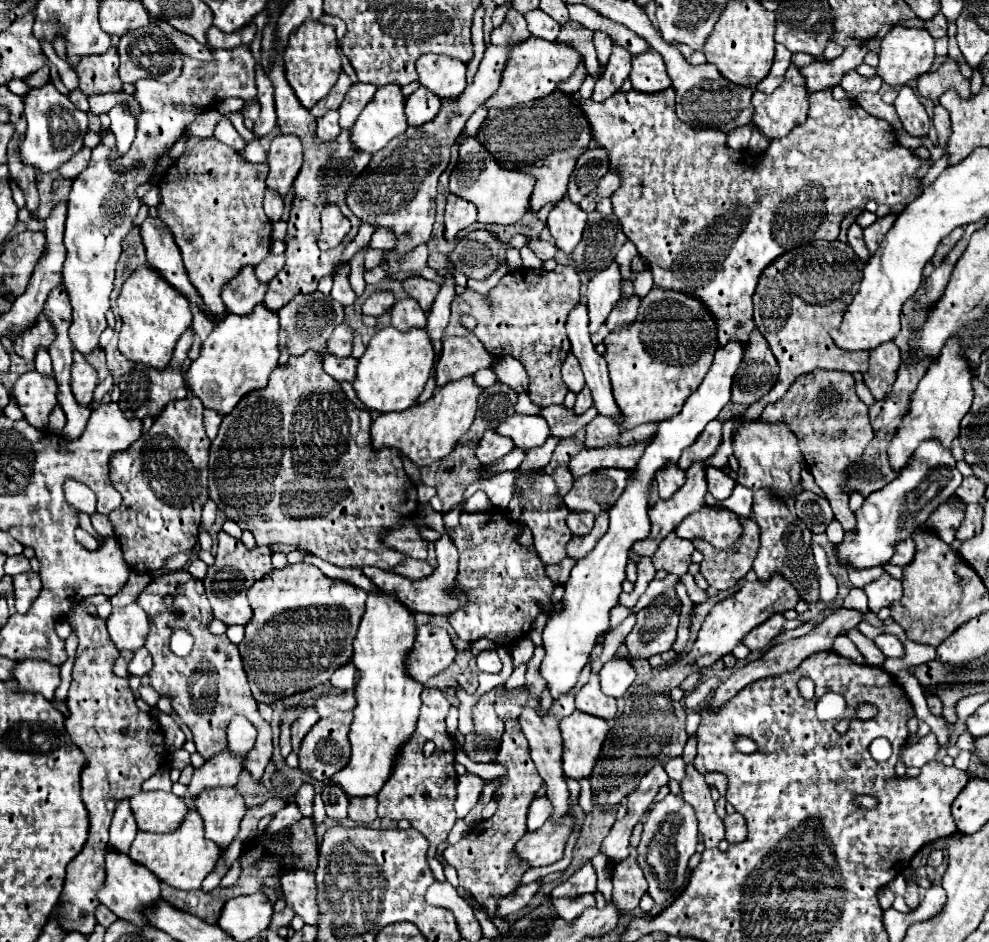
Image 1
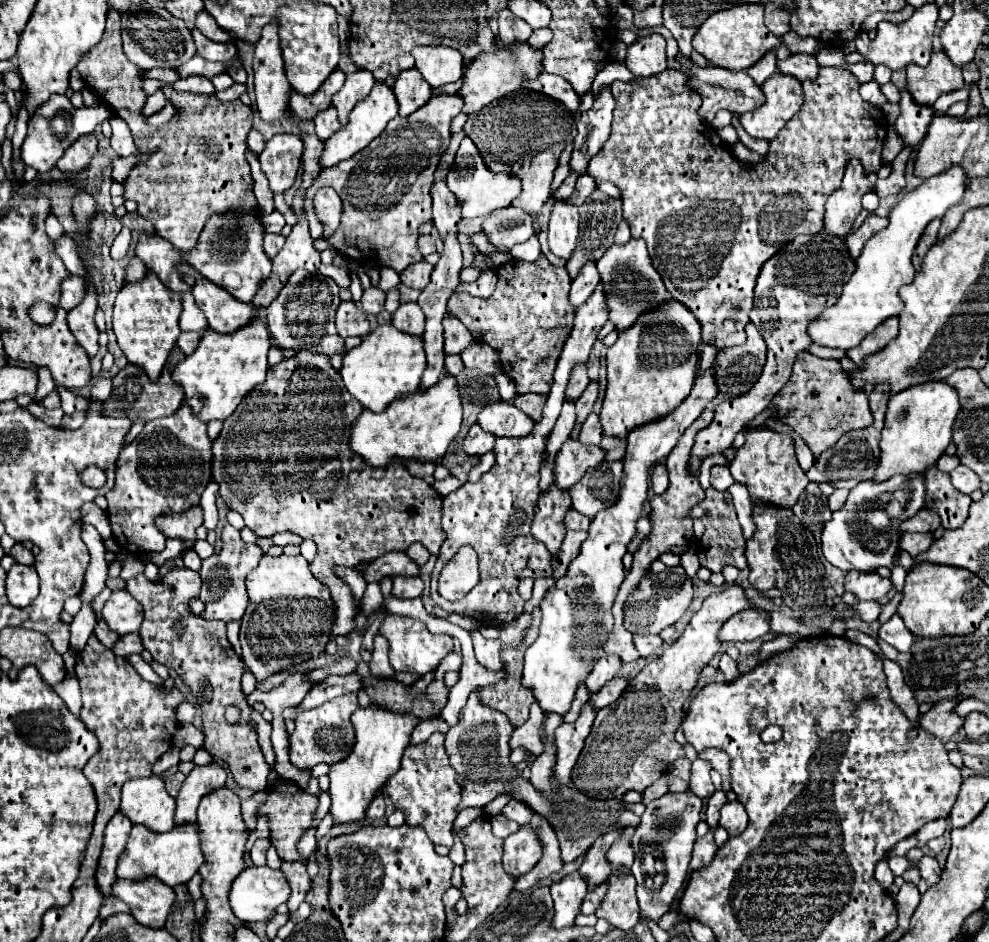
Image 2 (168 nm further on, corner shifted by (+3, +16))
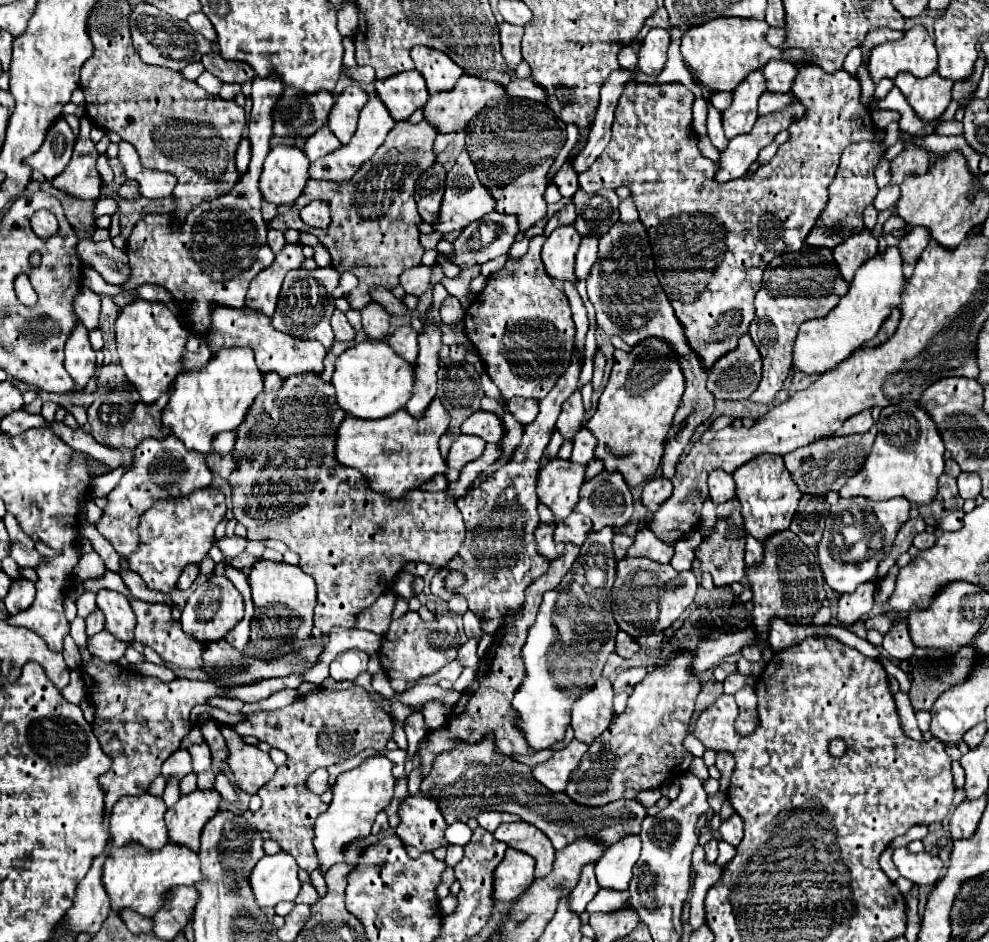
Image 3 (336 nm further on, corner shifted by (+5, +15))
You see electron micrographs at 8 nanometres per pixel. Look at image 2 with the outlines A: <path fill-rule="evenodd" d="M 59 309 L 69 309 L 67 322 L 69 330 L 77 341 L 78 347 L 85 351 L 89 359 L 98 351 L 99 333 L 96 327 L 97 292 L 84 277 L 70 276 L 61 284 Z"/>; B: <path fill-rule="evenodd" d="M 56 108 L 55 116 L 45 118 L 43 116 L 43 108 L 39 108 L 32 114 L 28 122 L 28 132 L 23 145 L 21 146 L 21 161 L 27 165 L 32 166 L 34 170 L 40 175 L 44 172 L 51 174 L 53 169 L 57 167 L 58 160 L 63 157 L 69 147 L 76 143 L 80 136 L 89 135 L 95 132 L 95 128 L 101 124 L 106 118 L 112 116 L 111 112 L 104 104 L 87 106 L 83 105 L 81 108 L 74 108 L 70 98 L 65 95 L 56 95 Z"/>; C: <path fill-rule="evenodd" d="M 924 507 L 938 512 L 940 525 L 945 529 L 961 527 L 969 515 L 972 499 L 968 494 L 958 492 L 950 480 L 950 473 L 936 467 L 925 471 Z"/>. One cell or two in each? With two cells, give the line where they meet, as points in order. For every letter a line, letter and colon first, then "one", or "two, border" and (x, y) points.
A: two, border (87, 282), (82, 299), (75, 306), (68, 308)
B: one
C: one

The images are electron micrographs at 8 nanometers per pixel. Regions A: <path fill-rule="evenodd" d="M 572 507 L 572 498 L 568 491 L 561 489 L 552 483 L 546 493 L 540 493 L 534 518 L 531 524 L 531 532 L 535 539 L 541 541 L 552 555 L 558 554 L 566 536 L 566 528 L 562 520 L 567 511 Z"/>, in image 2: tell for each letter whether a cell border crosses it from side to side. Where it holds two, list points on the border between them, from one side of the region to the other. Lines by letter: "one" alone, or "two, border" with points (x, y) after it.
A: one

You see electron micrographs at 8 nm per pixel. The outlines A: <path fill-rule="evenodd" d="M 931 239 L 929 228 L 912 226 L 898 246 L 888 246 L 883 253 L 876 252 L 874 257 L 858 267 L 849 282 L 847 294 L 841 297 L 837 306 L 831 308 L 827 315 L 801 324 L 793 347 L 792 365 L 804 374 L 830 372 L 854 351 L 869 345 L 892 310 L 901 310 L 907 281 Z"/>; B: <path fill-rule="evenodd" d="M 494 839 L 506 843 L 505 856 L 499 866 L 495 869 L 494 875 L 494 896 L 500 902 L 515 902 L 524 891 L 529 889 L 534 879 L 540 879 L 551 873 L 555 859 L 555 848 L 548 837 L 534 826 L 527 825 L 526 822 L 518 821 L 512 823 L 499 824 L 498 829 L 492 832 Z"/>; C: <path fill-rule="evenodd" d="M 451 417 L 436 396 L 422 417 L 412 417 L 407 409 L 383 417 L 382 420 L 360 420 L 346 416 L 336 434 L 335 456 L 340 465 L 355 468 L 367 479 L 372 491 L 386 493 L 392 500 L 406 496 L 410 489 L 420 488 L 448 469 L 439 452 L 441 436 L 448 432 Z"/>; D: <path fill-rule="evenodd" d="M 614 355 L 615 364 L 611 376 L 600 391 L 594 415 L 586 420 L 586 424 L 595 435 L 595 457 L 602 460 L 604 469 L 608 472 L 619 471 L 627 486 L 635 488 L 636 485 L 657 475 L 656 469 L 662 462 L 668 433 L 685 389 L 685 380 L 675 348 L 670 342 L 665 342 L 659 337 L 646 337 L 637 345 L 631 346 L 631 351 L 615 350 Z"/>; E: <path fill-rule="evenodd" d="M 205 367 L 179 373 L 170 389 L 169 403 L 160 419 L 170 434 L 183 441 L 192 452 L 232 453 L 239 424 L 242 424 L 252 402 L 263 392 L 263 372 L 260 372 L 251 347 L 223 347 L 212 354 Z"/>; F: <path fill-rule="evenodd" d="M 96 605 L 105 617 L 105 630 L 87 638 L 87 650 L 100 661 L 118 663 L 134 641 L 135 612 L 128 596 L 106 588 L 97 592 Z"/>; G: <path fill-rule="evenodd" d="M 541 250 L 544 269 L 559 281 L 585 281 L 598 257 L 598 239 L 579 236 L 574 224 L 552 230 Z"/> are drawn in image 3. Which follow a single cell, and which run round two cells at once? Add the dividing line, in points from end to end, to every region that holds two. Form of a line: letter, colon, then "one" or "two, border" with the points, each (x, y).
A: two, border (898, 245), (902, 259), (902, 271), (907, 279)
B: two, border (508, 848), (514, 847), (522, 850), (535, 861), (534, 878)
C: one
D: one
E: two, border (234, 430), (218, 432), (211, 440), (212, 452)
F: two, border (105, 630), (117, 637), (129, 644)
G: two, border (581, 238), (573, 266), (576, 281)

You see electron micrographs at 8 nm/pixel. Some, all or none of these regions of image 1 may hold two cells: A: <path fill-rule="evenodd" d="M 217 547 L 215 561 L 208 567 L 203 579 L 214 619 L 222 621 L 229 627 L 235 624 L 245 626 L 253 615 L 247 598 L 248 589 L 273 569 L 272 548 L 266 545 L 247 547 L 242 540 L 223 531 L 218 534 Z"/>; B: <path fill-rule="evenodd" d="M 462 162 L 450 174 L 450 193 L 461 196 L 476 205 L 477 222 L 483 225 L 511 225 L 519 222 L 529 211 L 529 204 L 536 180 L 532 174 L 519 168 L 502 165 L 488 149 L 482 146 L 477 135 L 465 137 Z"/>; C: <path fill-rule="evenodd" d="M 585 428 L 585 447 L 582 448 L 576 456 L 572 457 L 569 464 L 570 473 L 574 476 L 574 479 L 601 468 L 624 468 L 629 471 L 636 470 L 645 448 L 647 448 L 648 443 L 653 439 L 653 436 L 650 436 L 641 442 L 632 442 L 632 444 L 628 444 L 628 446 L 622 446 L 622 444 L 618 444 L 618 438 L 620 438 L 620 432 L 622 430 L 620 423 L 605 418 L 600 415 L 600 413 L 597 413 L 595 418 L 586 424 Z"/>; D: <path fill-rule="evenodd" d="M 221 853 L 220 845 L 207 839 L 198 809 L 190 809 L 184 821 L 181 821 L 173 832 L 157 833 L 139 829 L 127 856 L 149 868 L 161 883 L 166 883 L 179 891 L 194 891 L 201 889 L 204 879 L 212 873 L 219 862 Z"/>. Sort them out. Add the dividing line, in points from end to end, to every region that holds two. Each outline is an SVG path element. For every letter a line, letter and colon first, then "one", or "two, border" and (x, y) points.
A: one
B: one
C: two, border (617, 444), (601, 445), (585, 447)
D: one

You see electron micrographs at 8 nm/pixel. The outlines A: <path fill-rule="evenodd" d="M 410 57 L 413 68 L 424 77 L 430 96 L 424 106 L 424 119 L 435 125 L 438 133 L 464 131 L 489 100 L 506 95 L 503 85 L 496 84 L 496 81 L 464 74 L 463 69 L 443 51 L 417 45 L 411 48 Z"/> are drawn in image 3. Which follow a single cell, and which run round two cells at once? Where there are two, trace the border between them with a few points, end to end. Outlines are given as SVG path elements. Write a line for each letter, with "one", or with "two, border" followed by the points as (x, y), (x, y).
A: two, border (463, 74), (458, 77), (448, 90), (429, 95)

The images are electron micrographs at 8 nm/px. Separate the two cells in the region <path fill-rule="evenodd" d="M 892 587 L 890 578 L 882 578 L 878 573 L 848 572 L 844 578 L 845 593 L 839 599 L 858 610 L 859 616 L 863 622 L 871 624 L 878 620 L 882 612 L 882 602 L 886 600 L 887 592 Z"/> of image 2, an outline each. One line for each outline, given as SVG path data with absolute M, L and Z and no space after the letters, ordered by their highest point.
M848 572L844 578L845 591L853 594L859 601L886 600L887 592L892 587L890 578L882 578L878 573Z
M845 591L839 599L850 605L853 609L858 610L859 616L863 622L871 624L878 620L882 612L882 602L877 601L859 601L853 594Z

